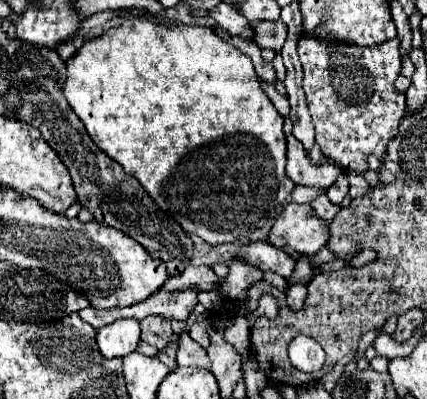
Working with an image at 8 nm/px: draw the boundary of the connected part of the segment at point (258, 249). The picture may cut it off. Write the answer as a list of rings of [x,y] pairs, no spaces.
[[[254,242],[246,248],[242,248],[238,258],[260,268],[262,272],[272,270],[284,278],[292,276],[292,268],[296,266],[296,260],[292,256],[288,256],[280,248],[272,248],[272,244],[268,244],[268,242]]]

